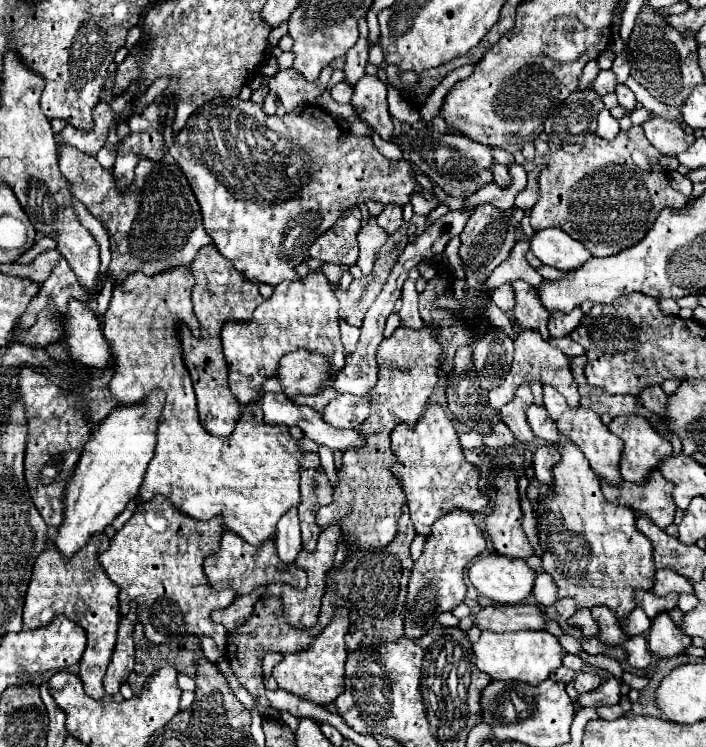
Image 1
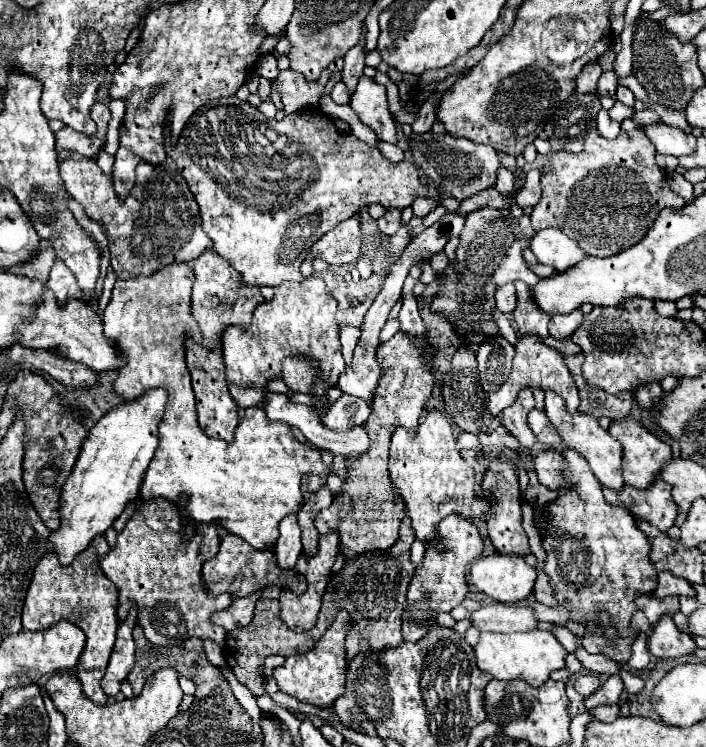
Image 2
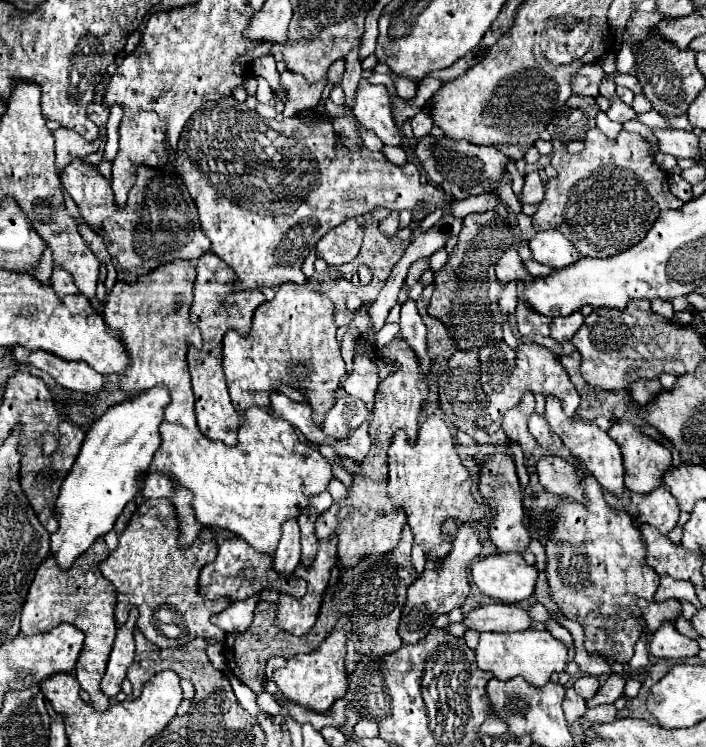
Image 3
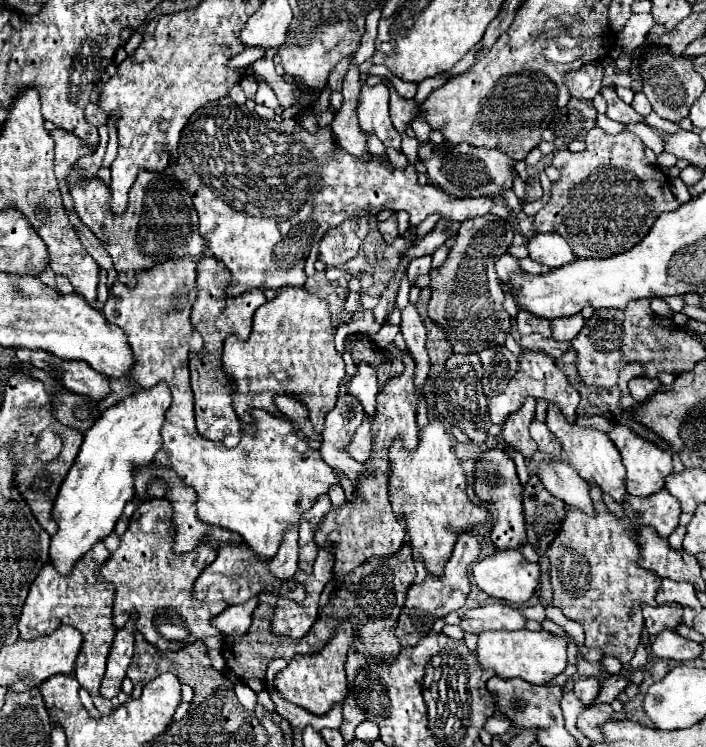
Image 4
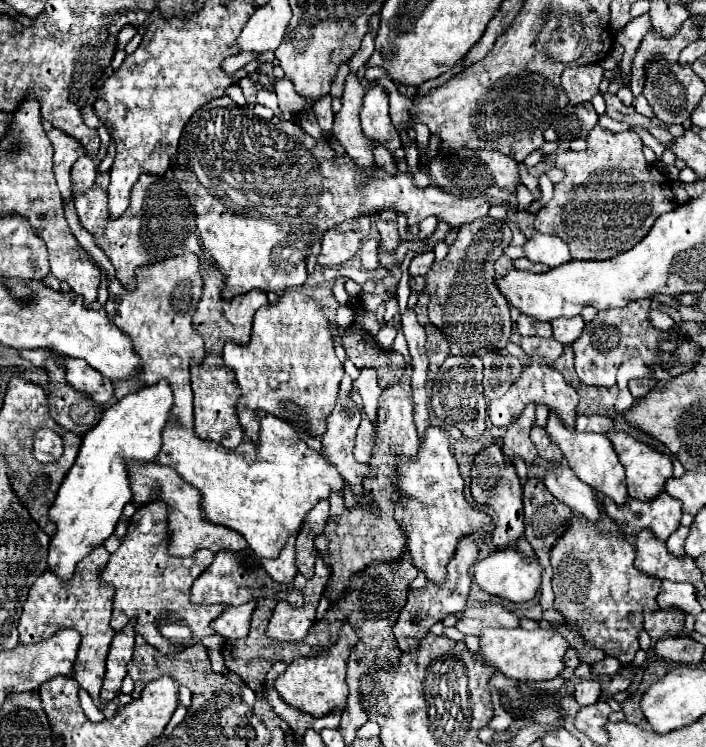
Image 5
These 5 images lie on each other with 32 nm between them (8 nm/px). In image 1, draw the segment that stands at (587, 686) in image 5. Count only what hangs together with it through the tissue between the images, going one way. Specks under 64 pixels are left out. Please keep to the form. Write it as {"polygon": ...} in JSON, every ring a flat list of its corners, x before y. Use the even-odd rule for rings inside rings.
{"polygon":[[580,672,580,674,576,674,576,678,574,678,574,688,576,688,578,692,590,692,590,690,598,688,600,682,602,682,600,676,596,676,596,674,592,674,592,672]]}

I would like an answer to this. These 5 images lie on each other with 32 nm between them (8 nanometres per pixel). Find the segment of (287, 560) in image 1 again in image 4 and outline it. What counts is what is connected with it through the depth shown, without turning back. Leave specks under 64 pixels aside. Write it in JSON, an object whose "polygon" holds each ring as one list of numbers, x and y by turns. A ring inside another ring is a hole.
{"polygon":[[292,524,292,528,288,528,278,554,268,560,268,568,280,580,288,580,294,576,294,572,298,570,298,526]]}

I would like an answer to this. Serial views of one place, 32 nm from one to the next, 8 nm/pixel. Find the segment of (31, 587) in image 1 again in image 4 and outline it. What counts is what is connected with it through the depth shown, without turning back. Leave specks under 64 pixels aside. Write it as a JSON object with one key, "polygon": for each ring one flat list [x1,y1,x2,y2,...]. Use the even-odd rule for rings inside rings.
{"polygon":[[101,540,92,547,88,554,84,554,84,558,80,558,74,564,74,568,68,576,60,576,56,572,56,568,50,562,46,562,30,586,26,604,22,608,20,626,18,626,20,636,26,640,50,634,52,630,58,628,58,620,66,620,66,624,70,624,82,632,84,642,82,642,80,658,76,660,76,680,80,682,80,686,84,690,88,690,88,694,94,700,94,706,102,714,108,714,108,710,114,708,112,702,102,698,102,694,100,694,100,680,104,676,108,652,112,648,112,640,116,634,116,628,112,624,114,586,100,576,100,566,104,564,104,560,108,556,110,556,110,552]]}

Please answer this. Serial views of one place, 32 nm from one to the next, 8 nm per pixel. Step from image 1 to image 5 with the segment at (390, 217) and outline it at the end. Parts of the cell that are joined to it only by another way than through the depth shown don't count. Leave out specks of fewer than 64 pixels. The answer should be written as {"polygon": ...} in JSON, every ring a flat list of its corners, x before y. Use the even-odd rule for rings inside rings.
{"polygon":[[376,213,376,227,378,232,380,232,380,236,382,236,382,246,386,246,388,250,394,248,394,246,398,246,400,236,398,236,398,228,396,228,394,220,390,220,389,222,383,221]]}

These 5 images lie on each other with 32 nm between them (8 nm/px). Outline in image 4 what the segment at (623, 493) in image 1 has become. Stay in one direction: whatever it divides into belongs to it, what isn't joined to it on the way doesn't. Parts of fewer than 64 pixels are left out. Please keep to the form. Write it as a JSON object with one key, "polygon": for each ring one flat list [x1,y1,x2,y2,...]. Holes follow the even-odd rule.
{"polygon":[[666,488,646,498,626,494,620,504,616,504,612,496,604,496,604,502,612,514,628,516,632,528,636,530,640,526,652,526,660,536,668,538,670,532,678,526,680,502]]}

